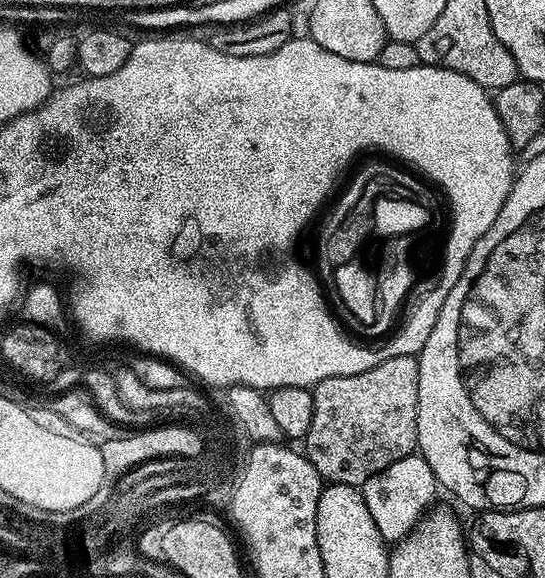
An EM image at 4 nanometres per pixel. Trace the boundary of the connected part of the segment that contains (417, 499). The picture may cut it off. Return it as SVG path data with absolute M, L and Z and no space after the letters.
M412 453L401 457L401 461L393 461L393 465L366 479L361 490L381 537L394 545L404 539L419 524L420 519L432 510L436 502L437 484L433 469L429 469L429 461L425 461L418 453Z

